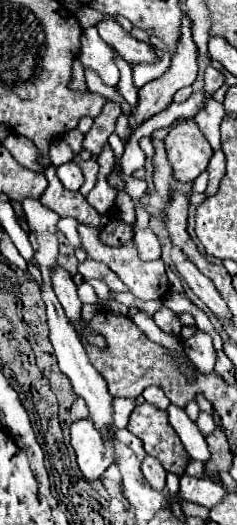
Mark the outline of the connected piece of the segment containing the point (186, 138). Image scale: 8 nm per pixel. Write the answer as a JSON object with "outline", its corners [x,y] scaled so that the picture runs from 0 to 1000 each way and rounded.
{"outline":[[[814,227],[713,242],[696,288],[730,322],[730,341],[789,352],[814,352],[831,333],[873,322],[873,310],[899,295],[890,276]]]}

